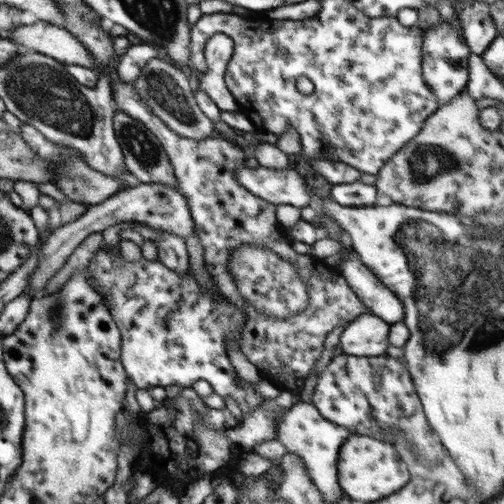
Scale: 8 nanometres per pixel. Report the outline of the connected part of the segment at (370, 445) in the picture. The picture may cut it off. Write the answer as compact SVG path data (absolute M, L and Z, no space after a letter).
M353 432L341 446L338 455L338 482L344 494L352 500L376 502L380 498L386 498L386 496L398 492L408 482L410 474L408 474L406 466L407 464L402 462L402 458L398 456L398 452L392 444Z

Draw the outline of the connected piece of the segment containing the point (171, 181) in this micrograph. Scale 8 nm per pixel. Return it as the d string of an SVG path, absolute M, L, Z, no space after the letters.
M114 109L113 128L117 143L121 146L126 168L141 183L158 183L170 185L173 189L181 192L172 163L164 150L163 144L158 140L145 124L136 117L130 116L126 111Z

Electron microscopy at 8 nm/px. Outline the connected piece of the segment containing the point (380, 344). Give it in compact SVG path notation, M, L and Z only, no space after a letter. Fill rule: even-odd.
M362 313L350 321L340 336L341 354L378 357L386 354L390 323L374 313Z

